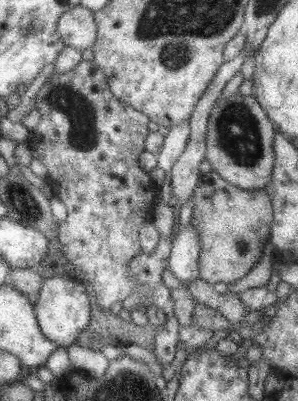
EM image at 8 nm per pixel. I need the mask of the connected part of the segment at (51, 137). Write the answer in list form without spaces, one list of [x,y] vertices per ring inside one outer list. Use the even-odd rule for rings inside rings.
[[[82,59],[82,62],[78,63],[74,69],[52,75],[37,92],[34,107],[39,110],[41,117],[38,125],[29,131],[28,143],[30,149],[32,149],[32,157],[37,158],[48,169],[48,183],[50,187],[52,187],[53,195],[57,196],[60,201],[66,205],[66,209],[68,210],[66,220],[58,225],[62,252],[70,261],[71,266],[74,266],[74,268],[76,268],[75,270],[80,275],[83,275],[87,284],[90,284],[93,294],[98,298],[98,304],[100,304],[102,308],[110,309],[112,304],[123,301],[136,291],[135,281],[129,276],[130,268],[128,268],[128,263],[132,261],[134,256],[143,251],[139,241],[139,228],[142,227],[143,223],[152,219],[155,204],[160,197],[160,187],[153,181],[146,170],[140,168],[139,162],[140,155],[145,151],[145,141],[150,134],[148,122],[151,120],[146,114],[134,109],[132,106],[122,103],[122,101],[116,97],[115,93],[112,93],[110,90],[105,72],[96,65],[94,61],[84,59]]]

